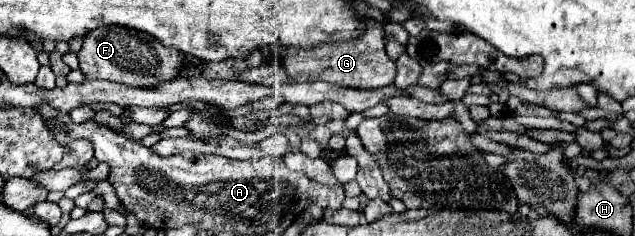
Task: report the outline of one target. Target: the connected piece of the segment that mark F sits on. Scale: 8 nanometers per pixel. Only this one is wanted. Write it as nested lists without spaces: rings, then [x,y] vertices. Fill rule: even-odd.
[[[103,24],[85,34],[79,50],[79,70],[89,78],[113,80],[127,86],[153,86],[177,76],[185,76],[181,70],[181,52],[163,46],[157,38],[135,28],[123,28]]]

